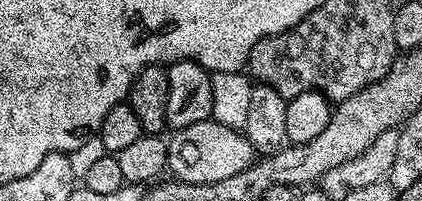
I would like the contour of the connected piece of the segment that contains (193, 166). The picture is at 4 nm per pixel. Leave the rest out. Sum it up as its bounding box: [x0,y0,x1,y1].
[168,119,255,184]

